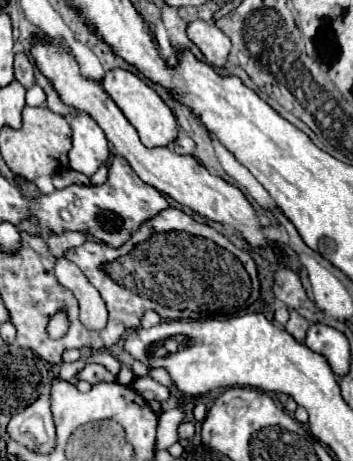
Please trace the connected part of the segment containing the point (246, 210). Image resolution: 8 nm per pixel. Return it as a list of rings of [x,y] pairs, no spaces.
[[[32,35],[30,55],[32,55],[36,67],[40,69],[40,73],[52,83],[52,87],[56,89],[62,103],[68,107],[74,107],[76,111],[88,113],[102,127],[102,131],[106,133],[106,139],[114,145],[116,153],[122,155],[130,163],[132,171],[144,183],[158,189],[160,193],[172,197],[176,203],[190,207],[194,213],[204,215],[206,219],[236,227],[250,245],[254,245],[254,247],[268,245],[266,237],[262,235],[262,227],[256,219],[254,207],[248,203],[248,199],[244,197],[244,193],[238,187],[228,185],[218,175],[208,173],[206,167],[202,167],[192,155],[176,155],[168,147],[152,147],[152,149],[144,147],[138,139],[136,129],[130,125],[130,121],[124,117],[124,113],[118,109],[118,105],[110,99],[110,95],[102,89],[100,83],[82,75],[80,65],[76,63],[74,55],[68,51],[68,47],[62,41],[48,37],[48,35]]]

